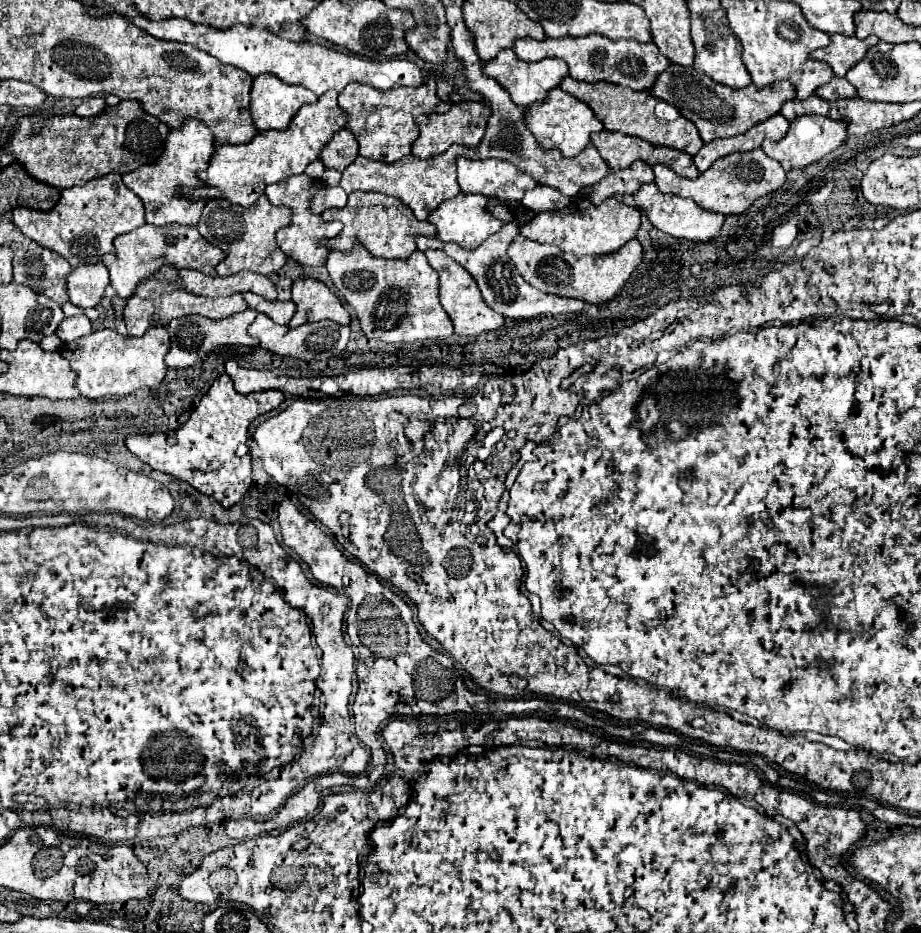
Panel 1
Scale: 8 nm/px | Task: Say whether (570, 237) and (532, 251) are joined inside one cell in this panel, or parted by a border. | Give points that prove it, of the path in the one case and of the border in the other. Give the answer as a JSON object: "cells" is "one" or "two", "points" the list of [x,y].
{"cells":"two","points":[[520,233],[525,238],[533,240],[533,242],[552,244],[565,252],[575,253],[576,255],[595,256],[617,252],[627,242],[636,239]]}

